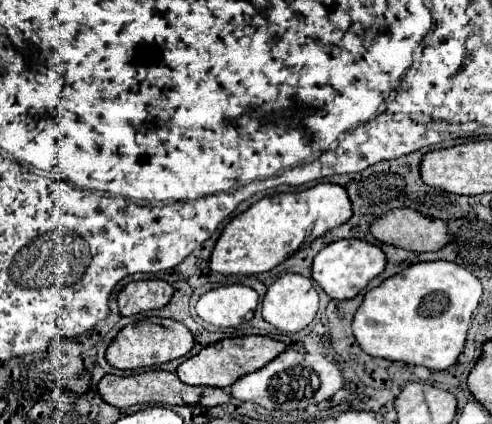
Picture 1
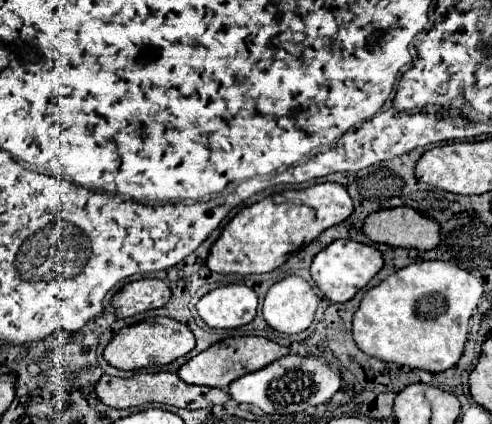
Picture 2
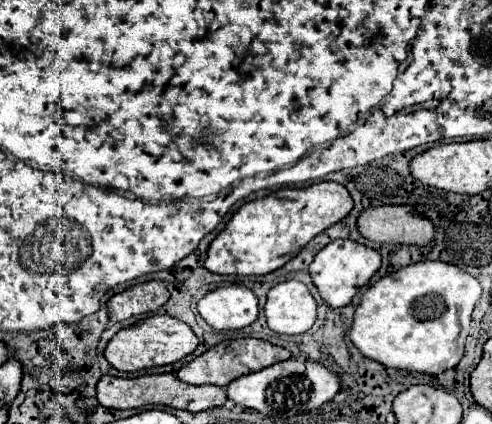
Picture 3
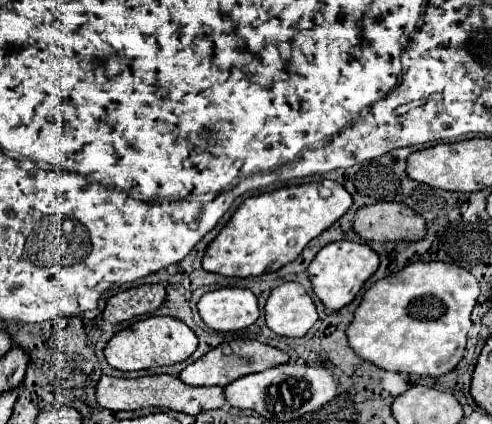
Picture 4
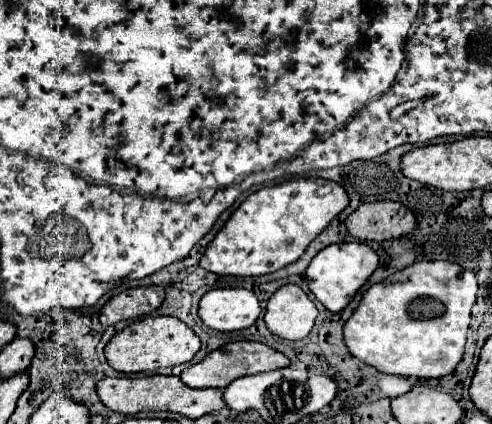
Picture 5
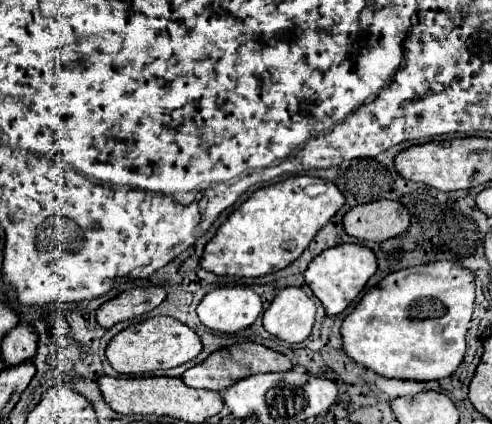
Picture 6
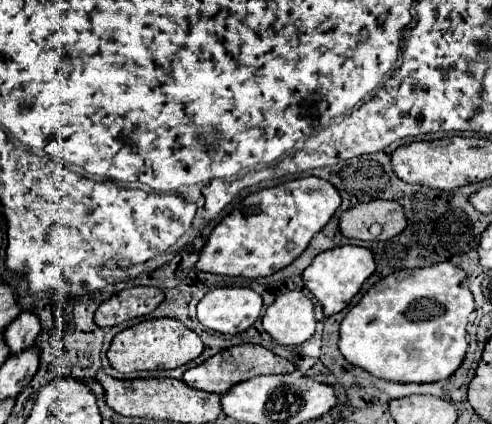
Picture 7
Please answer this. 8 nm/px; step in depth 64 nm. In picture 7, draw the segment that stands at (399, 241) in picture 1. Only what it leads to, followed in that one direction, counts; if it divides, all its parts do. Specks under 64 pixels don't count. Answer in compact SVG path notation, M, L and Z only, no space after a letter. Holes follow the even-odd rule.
M370 200L340 216L340 232L356 240L390 240L404 228L404 208L394 200Z

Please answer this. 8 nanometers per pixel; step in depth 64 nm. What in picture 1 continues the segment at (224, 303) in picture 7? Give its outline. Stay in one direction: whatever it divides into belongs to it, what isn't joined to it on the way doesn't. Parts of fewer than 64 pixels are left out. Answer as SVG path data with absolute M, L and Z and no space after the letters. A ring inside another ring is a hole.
M232 284L202 294L196 302L196 314L216 328L232 328L252 320L256 306L256 290L244 284Z

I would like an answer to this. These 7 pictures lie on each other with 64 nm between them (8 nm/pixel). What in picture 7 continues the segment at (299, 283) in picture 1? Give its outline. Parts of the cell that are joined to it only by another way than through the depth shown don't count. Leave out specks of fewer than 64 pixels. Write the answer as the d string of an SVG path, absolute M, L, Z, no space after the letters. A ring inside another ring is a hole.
M300 290L280 294L262 318L264 330L284 346L296 346L306 342L316 328L314 304Z

